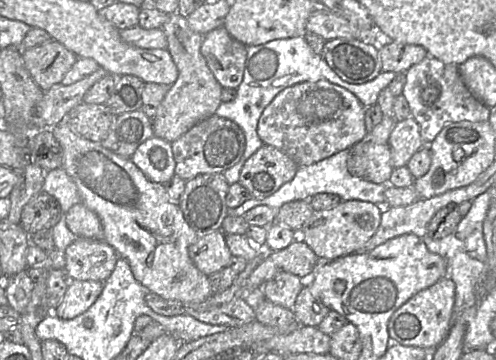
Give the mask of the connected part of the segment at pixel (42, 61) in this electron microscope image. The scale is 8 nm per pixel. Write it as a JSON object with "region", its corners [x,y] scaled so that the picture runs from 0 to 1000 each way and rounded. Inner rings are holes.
{"region":[[[107,108],[79,128],[42,139],[42,153],[52,194],[87,256],[121,233],[157,161]]]}

